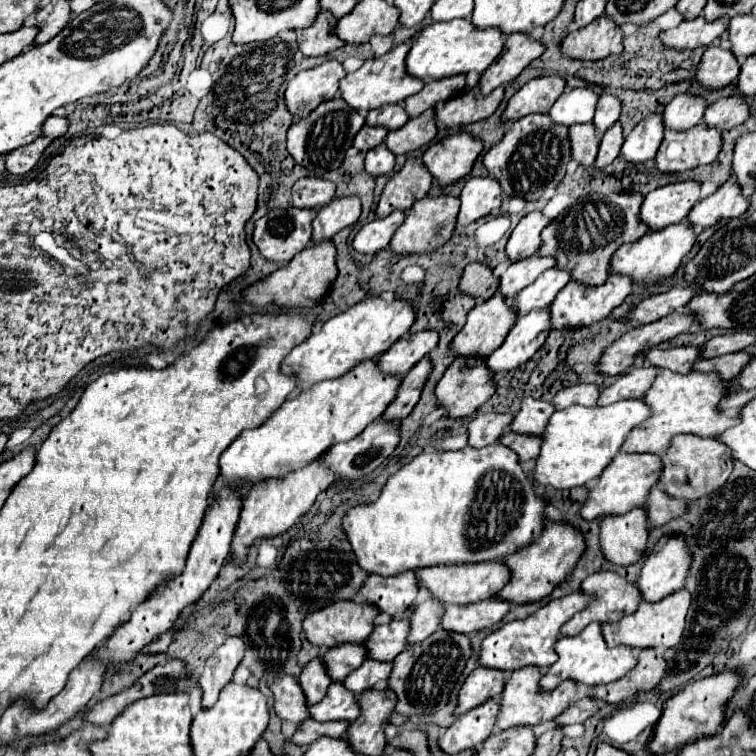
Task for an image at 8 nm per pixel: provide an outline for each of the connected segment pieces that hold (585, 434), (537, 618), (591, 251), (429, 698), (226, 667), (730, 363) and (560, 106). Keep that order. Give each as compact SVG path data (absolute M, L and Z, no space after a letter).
M625 399L605 407L573 405L555 411L543 433L545 439L537 457L535 481L555 489L571 489L597 479L605 465L609 465L609 461L613 461L613 457L621 451L629 431L633 431L637 423L647 421L649 413L651 409L643 399Z
M583 589L569 593L561 599L551 599L547 605L537 609L533 615L521 619L521 621L511 621L505 623L503 627L495 629L481 645L481 665L483 667L495 667L495 669L505 669L505 671L515 671L527 665L537 665L537 667L549 667L553 661L557 661L557 651L555 643L559 639L561 627L585 605L593 599L593 595L585 593Z
M633 193L591 195L579 199L541 231L541 249L537 251L537 255L557 257L555 267L571 273L571 279L581 285L603 285L609 277L611 255L623 243L637 241L637 237L643 237L647 233L647 227L639 219L641 203L643 197Z
M437 629L425 641L407 647L393 659L393 673L389 677L387 687L393 689L399 697L397 713L405 717L425 717L429 713L437 713L449 701L449 693L461 677L467 659L471 657L471 639L465 633L447 633L447 629Z
M227 637L227 641L213 653L213 665L205 665L205 673L199 677L199 685L203 689L203 707L211 707L221 689L231 681L233 671L241 663L245 655L245 643L237 637Z
M737 351L731 355L721 355L721 357L713 357L713 359L699 359L693 369L697 371L717 371L721 373L723 381L733 381L739 377L741 369L745 369L745 365L753 359L753 355L749 355L747 351Z
M577 87L563 93L551 107L549 115L553 123L565 127L571 127L575 123L589 123L593 121L597 99L599 97L591 87Z

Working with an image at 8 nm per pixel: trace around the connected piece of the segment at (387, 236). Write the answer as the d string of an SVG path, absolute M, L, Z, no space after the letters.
M393 211L385 219L375 219L375 221L363 225L361 231L353 239L353 249L363 255L375 255L377 251L385 249L393 237L393 233L403 223L403 219L405 219L403 211Z

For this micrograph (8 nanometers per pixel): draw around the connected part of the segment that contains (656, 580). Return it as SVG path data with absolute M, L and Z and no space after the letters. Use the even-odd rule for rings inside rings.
M671 535L661 549L653 551L637 579L645 601L661 601L669 593L683 589L691 569L691 545L681 535Z

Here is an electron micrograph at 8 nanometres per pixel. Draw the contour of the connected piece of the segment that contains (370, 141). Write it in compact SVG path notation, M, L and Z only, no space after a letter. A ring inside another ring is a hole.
M365 125L357 133L357 137L353 141L353 147L359 149L361 153L367 153L369 149L375 149L377 145L381 145L385 135L387 135L387 129L383 129L383 127L369 127L369 125Z

